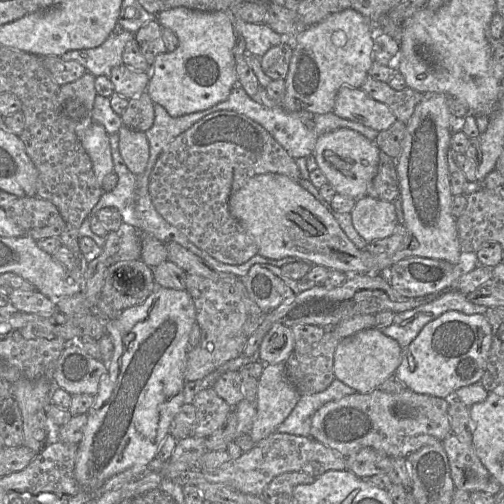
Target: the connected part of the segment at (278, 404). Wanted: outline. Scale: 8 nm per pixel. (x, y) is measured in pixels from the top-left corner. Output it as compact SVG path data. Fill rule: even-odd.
M265 364L258 378L256 415L249 431L254 444L274 433L297 404L301 393L286 374L284 364Z

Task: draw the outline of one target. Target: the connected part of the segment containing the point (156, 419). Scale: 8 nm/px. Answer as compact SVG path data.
M157 287L142 303L123 310L106 325L114 344L108 373L101 377L98 392L87 413L87 423L75 459L74 476L80 487L93 492L115 474L135 464L148 464L170 432L170 425L183 403L184 373L189 336L196 323L196 310L186 290Z

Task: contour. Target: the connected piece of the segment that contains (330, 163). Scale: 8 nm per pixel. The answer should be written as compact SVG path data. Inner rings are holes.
M338 128L324 133L317 140L312 154L317 168L336 193L358 200L367 196L367 190L375 177L380 161L380 150L374 141L348 128Z

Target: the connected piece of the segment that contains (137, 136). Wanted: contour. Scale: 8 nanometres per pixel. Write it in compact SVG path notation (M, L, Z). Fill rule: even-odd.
M122 125L118 135L119 152L125 165L131 173L142 174L149 159L149 142L145 132Z

